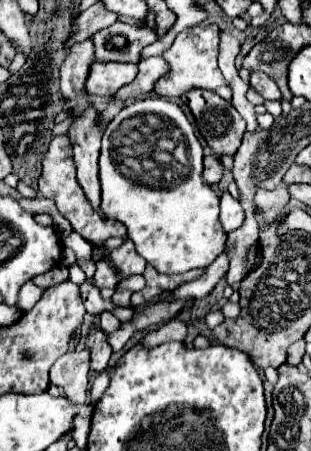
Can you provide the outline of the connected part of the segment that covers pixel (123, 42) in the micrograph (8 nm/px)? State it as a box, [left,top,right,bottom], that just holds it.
[94,24,156,64]

